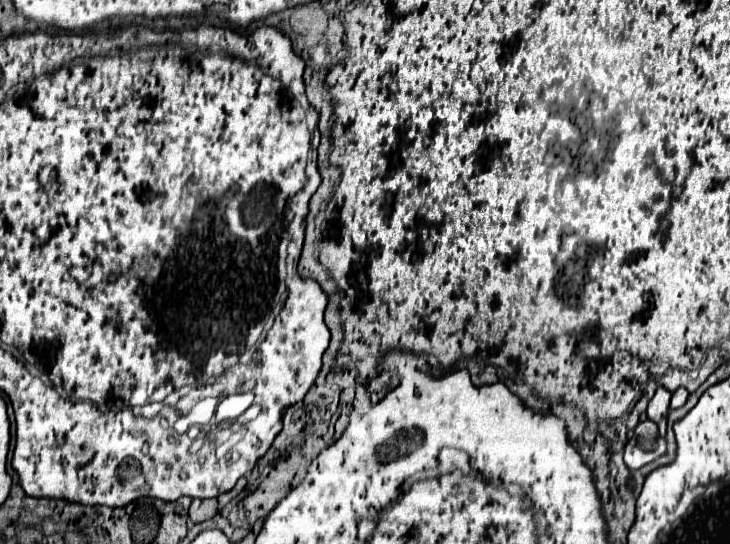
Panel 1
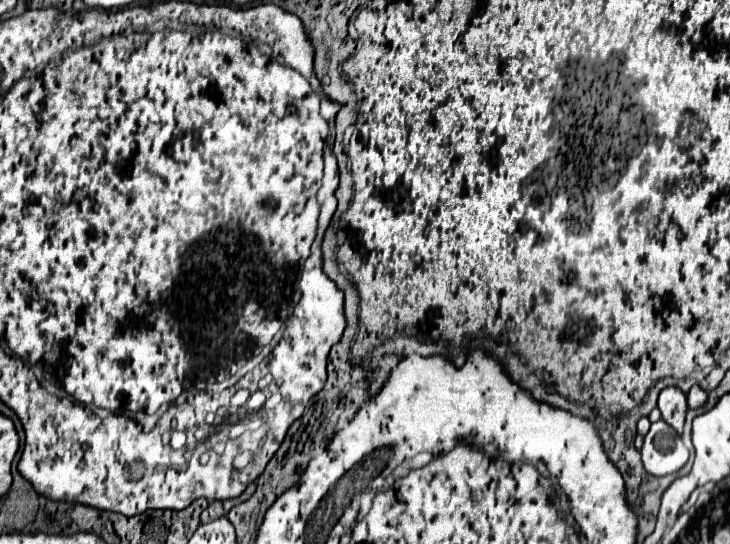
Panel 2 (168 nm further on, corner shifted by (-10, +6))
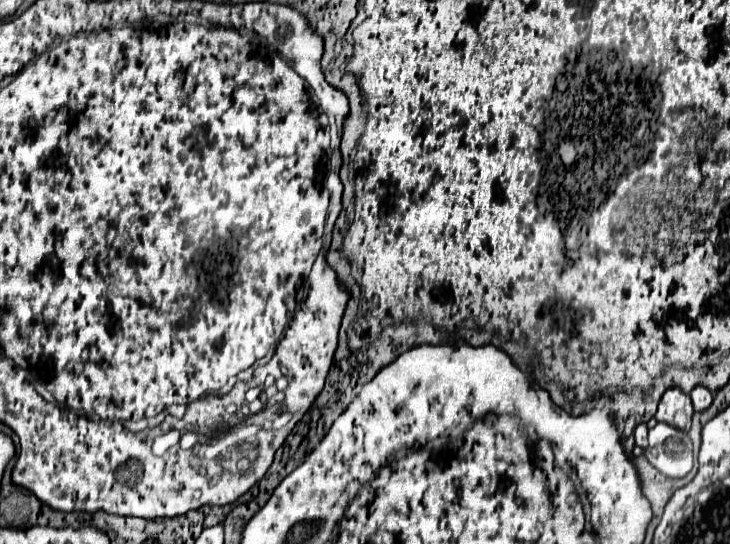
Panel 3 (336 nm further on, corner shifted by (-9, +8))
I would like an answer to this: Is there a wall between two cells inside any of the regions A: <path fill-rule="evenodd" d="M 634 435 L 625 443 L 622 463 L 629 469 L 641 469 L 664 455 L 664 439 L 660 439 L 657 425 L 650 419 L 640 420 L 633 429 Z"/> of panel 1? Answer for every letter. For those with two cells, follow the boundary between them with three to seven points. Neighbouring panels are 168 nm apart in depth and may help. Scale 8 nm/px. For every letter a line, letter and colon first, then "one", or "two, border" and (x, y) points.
A: one

